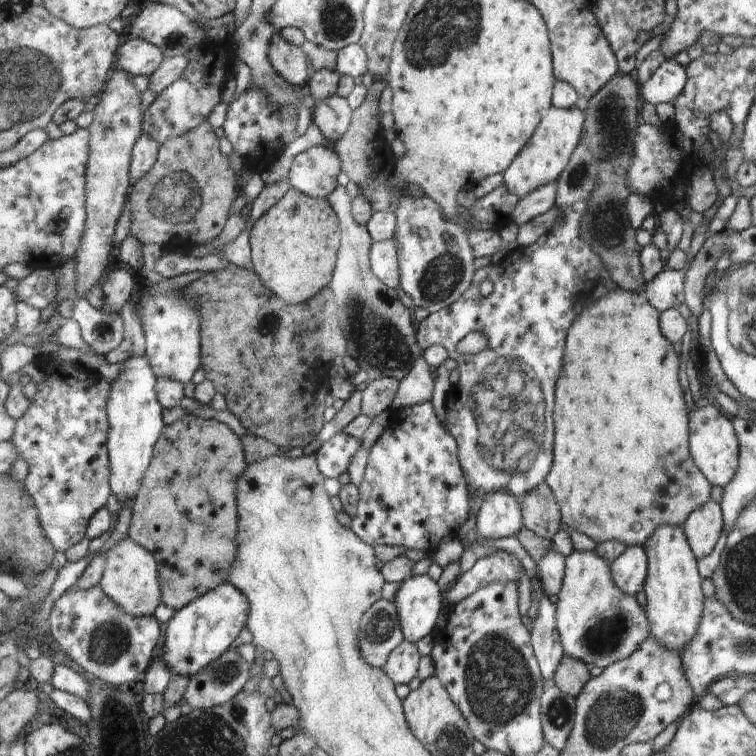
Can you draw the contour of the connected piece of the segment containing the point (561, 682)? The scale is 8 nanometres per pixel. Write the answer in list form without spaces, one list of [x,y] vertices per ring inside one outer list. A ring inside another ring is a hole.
[[[566,655],[555,675],[554,685],[567,696],[576,698],[591,680],[589,671],[590,667]]]

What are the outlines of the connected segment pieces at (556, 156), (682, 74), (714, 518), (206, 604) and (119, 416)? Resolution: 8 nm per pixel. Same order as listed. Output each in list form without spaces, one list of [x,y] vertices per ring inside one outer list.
[[[553,104],[547,112],[548,118],[544,118],[540,134],[532,138],[532,146],[528,146],[528,150],[524,150],[524,154],[520,154],[516,162],[512,162],[512,170],[502,176],[508,193],[520,199],[549,183],[556,182],[585,134],[586,115],[578,108],[565,110]]]
[[[673,59],[662,62],[658,69],[642,83],[639,92],[642,102],[658,104],[670,103],[686,89],[687,72],[686,68],[677,64]]]
[[[709,501],[695,511],[681,528],[697,560],[708,557],[723,533],[722,504]]]
[[[229,583],[220,585],[203,597],[198,598],[184,609],[176,611],[169,623],[161,660],[167,665],[172,675],[194,677],[202,673],[211,663],[223,657],[240,630],[246,623],[248,600],[238,588]]]
[[[146,354],[141,357],[129,357],[122,363],[123,369],[112,382],[108,413],[111,420],[109,450],[113,465],[112,487],[123,508],[124,505],[132,504],[139,494],[143,478],[154,458],[155,446],[167,425],[163,420],[163,408],[156,390],[158,376],[152,371]]]

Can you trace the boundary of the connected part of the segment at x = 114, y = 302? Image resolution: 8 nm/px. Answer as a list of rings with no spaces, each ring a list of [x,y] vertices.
[[[115,265],[103,284],[105,291],[107,312],[121,313],[128,305],[128,300],[134,292],[137,278],[133,277],[126,268],[119,268]]]

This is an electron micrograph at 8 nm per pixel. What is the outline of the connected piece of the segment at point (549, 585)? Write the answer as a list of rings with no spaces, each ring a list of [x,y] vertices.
[[[552,544],[549,552],[537,563],[538,583],[543,592],[555,601],[560,593],[565,576],[565,558]]]

